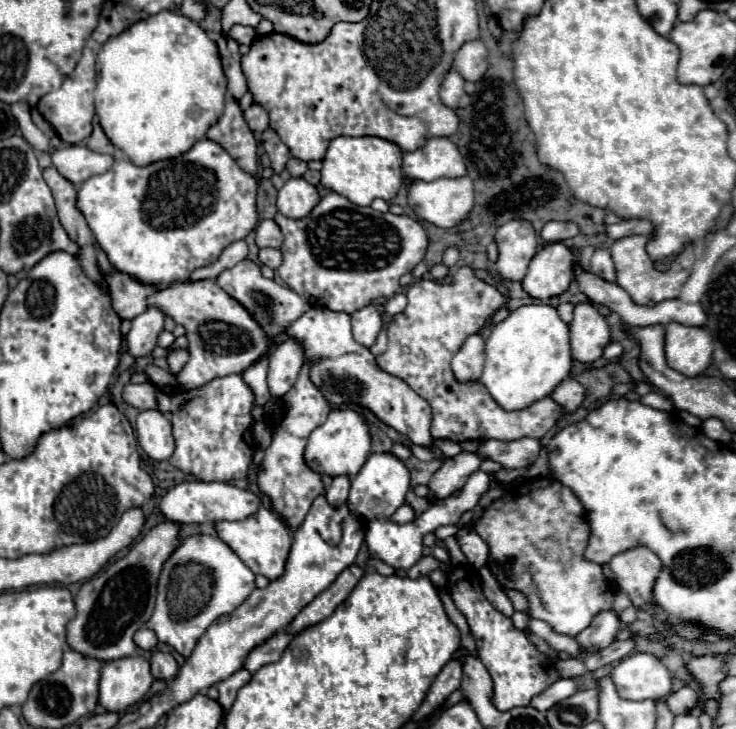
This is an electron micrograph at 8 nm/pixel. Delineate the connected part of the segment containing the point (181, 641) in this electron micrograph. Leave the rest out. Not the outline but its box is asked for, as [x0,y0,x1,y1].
[145,536,255,658]

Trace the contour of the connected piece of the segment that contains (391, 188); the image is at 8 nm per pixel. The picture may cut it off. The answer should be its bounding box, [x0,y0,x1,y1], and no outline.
[321,136,403,206]

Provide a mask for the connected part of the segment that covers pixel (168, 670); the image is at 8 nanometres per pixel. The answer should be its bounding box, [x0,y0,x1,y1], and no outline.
[149,652,179,682]

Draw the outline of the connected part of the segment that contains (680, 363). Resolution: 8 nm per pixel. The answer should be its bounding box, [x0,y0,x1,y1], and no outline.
[665,322,713,376]

